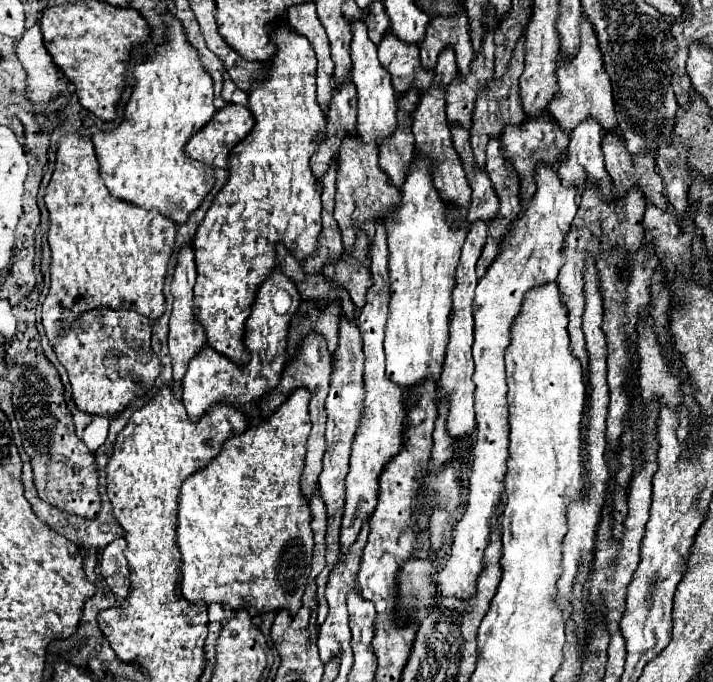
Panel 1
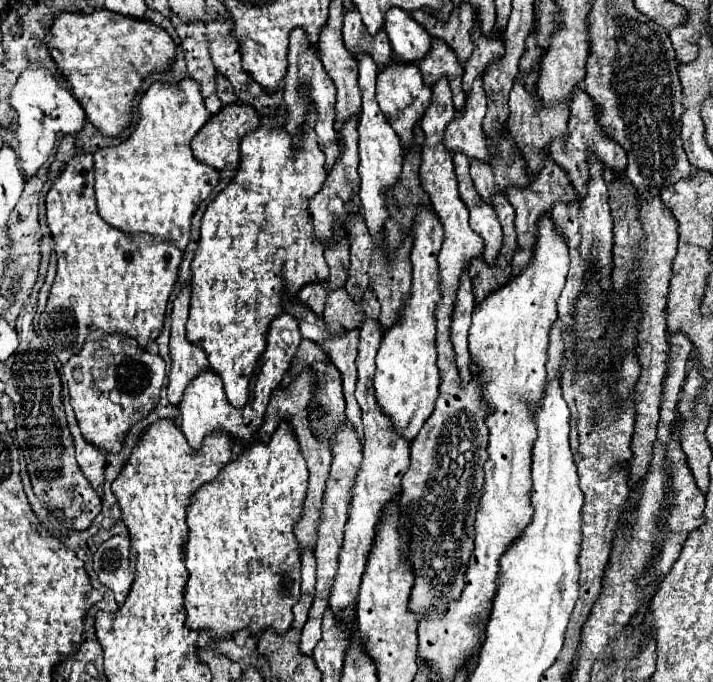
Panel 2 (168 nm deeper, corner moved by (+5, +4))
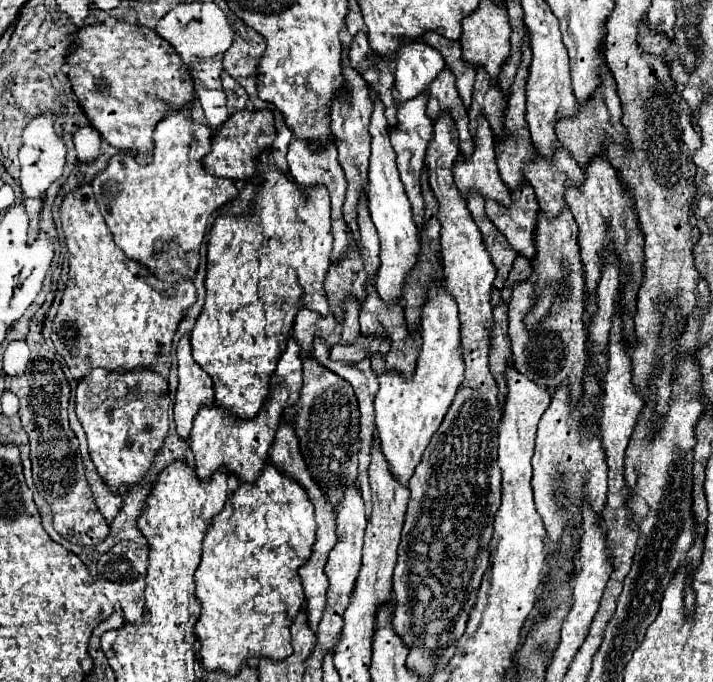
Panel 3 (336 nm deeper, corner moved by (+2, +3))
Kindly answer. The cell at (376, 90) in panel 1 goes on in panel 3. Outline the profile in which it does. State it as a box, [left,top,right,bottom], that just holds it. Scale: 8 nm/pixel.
[367,90,419,300]

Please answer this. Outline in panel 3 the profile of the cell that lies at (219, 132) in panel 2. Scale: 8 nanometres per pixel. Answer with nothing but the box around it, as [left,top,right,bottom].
[203,110,275,180]

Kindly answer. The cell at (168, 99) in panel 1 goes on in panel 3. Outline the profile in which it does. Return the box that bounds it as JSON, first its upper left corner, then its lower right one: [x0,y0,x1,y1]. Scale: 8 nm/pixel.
[93,112,237,280]

